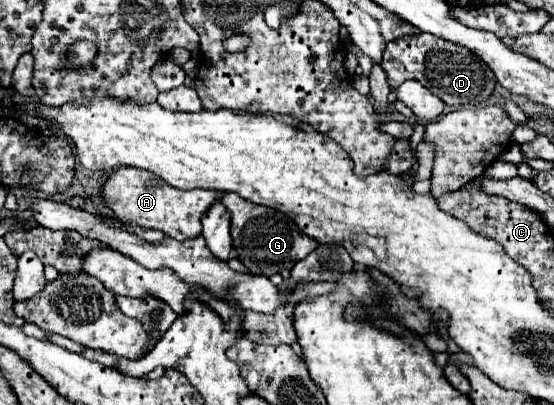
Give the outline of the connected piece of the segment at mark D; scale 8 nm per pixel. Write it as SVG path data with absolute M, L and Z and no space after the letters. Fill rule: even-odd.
M429 33L399 37L397 41L389 42L383 53L381 67L387 73L391 89L399 87L407 79L417 79L427 89L433 89L433 93L447 105L479 105L493 93L495 87L493 71L481 59L473 57L469 49L451 45L449 41Z

